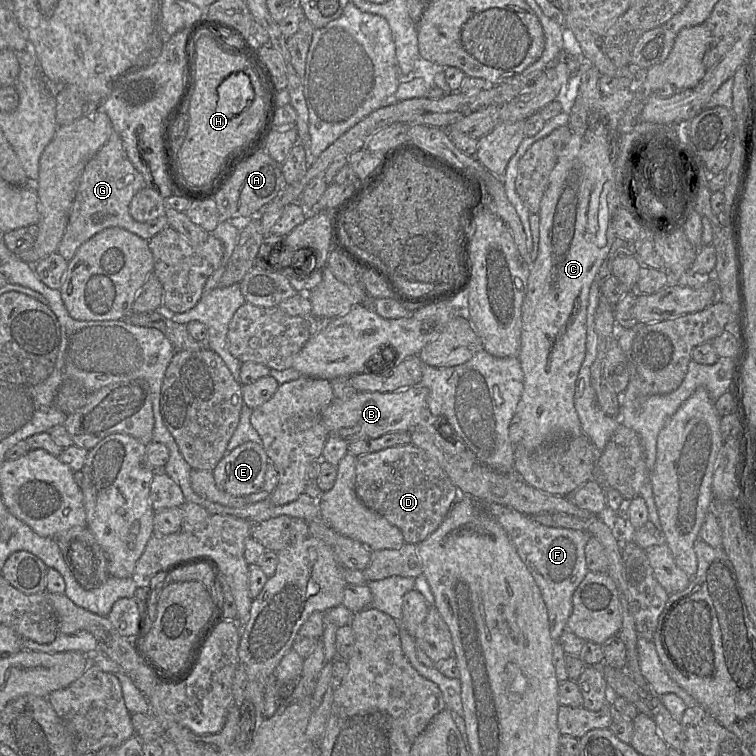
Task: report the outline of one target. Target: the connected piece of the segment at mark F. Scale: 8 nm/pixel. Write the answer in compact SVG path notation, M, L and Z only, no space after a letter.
M500 504L485 505L486 512L497 518L506 531L539 587L547 608L550 635L557 642L566 630L572 613L573 593L589 571L585 560L585 545L591 535L586 531L542 525L531 516Z

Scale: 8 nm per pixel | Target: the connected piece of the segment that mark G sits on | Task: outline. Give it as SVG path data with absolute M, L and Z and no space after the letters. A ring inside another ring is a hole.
M113 131L108 141L83 170L70 210L68 224L56 253L69 262L83 243L111 227L122 228L147 241L169 227L165 215L149 222L137 222L130 215L129 207L132 198L146 187L142 174L135 169L127 156L122 139Z

